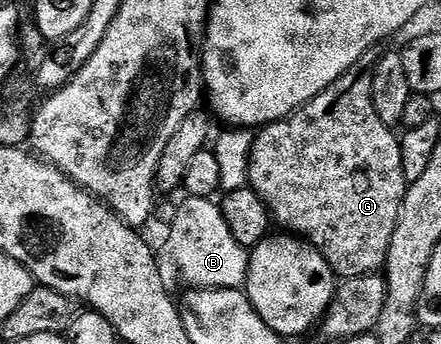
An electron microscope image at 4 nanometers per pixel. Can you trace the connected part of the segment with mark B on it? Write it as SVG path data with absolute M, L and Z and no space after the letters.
M187 198L186 204L178 211L174 224L170 227L170 240L166 243L166 251L170 254L170 263L178 270L178 275L190 289L213 289L215 291L232 291L246 286L248 269L250 268L250 251L232 237L228 223L224 221L221 206L214 199Z

